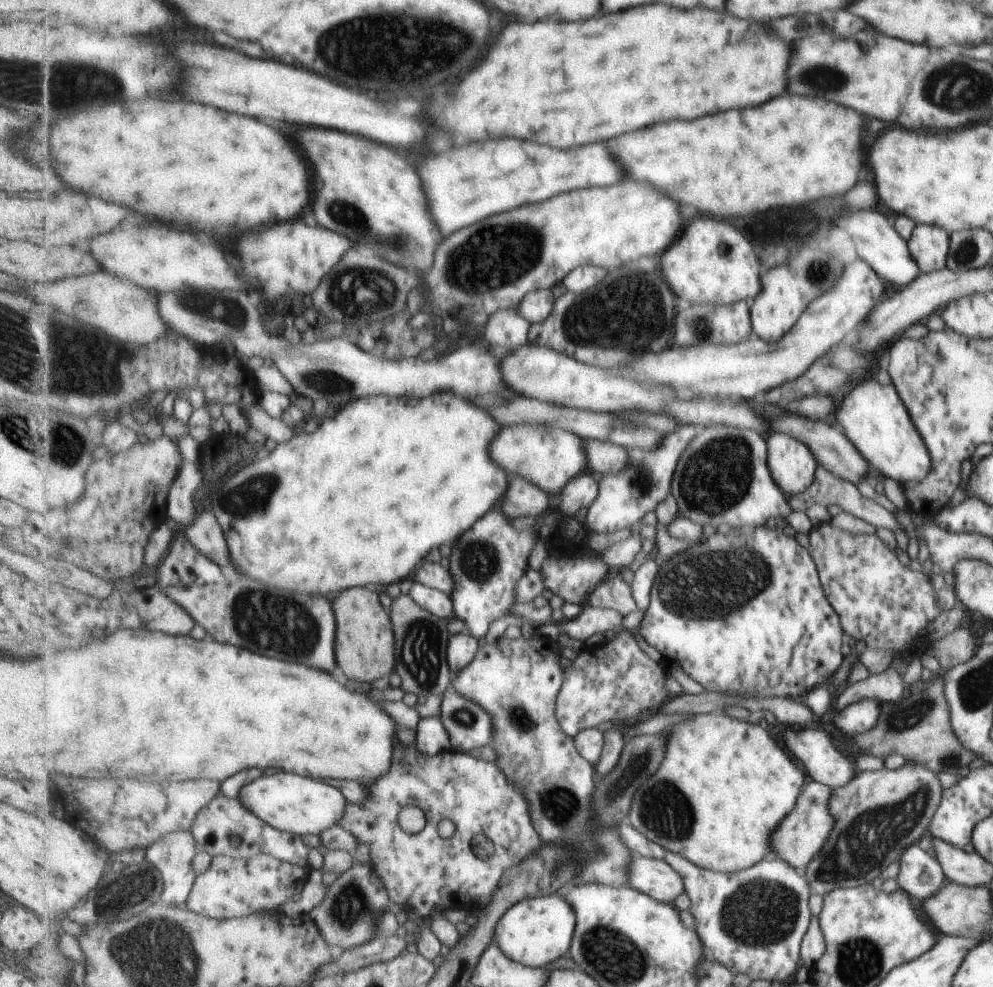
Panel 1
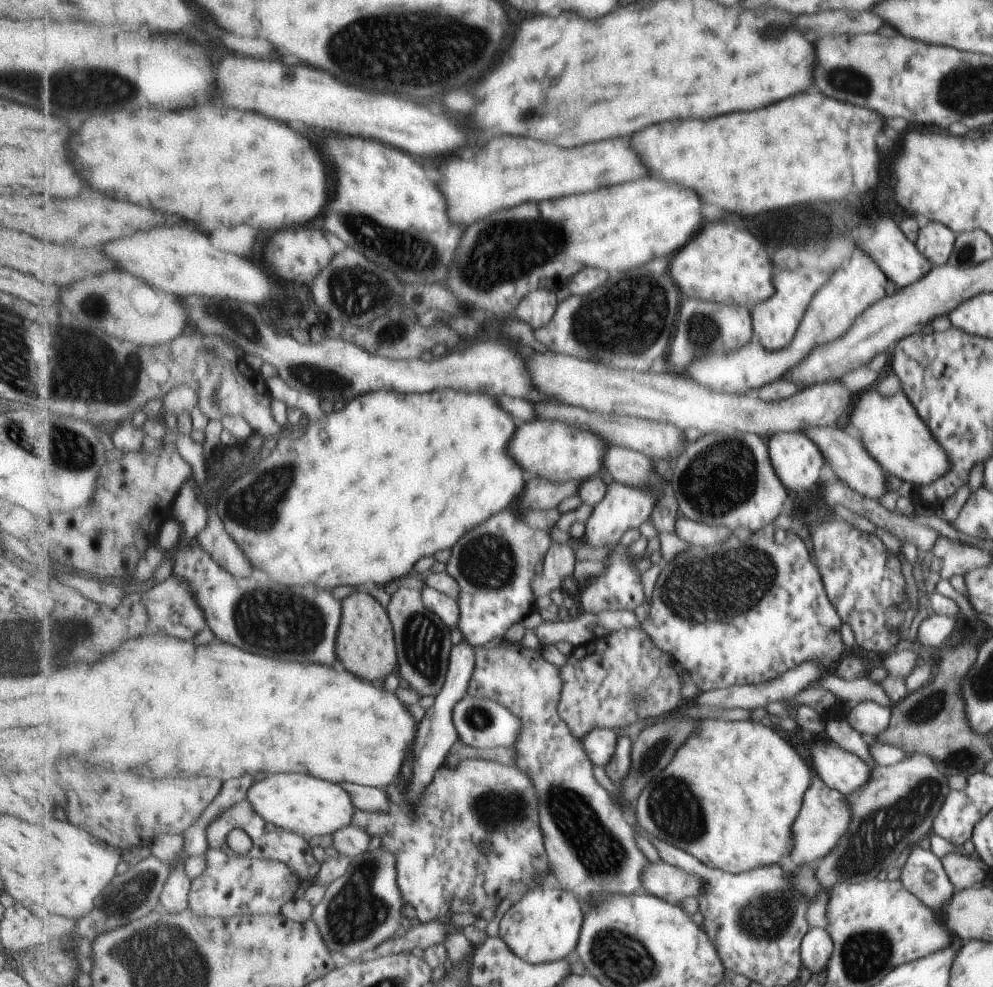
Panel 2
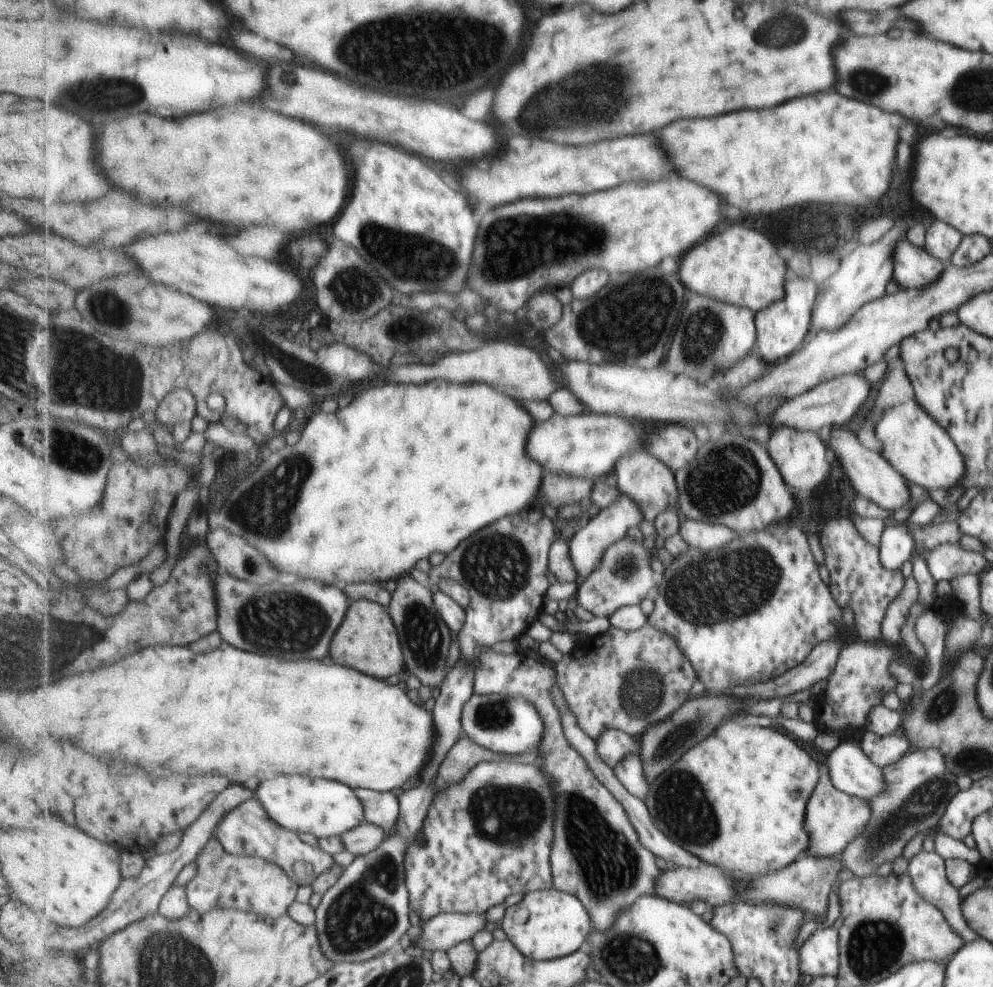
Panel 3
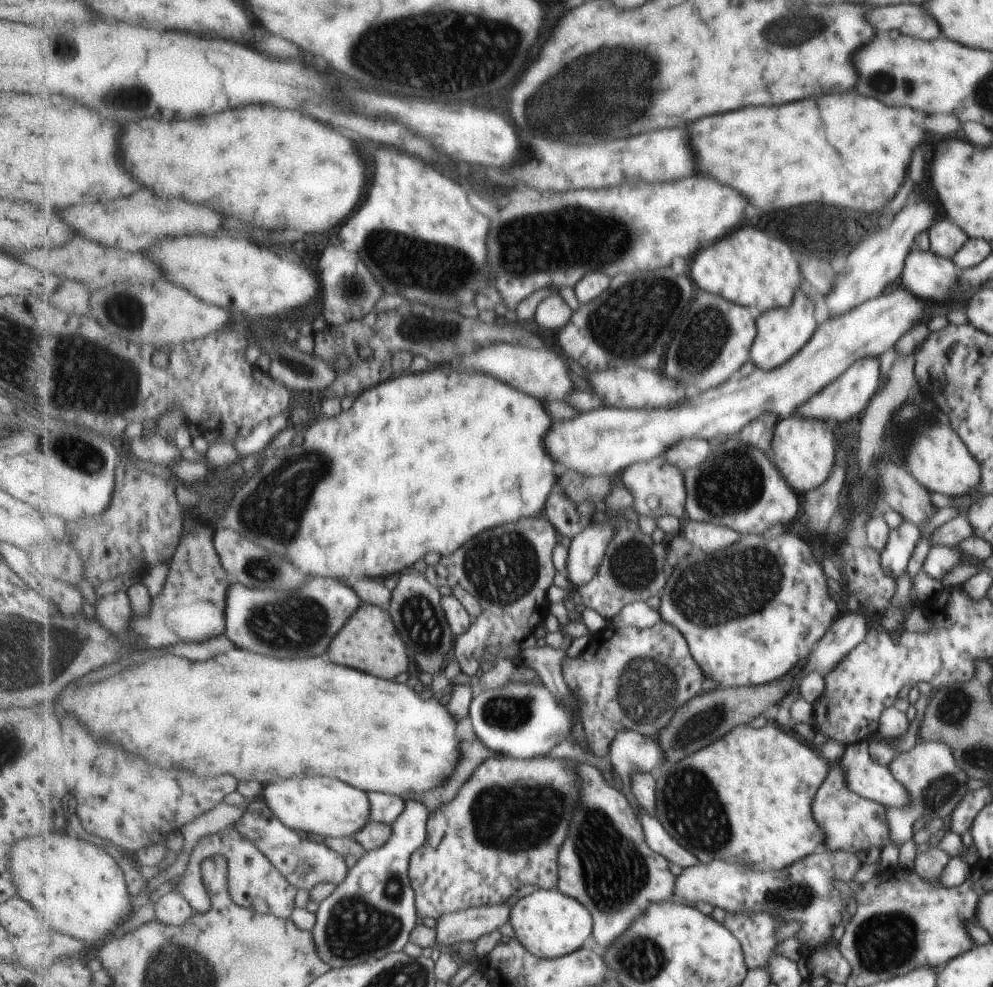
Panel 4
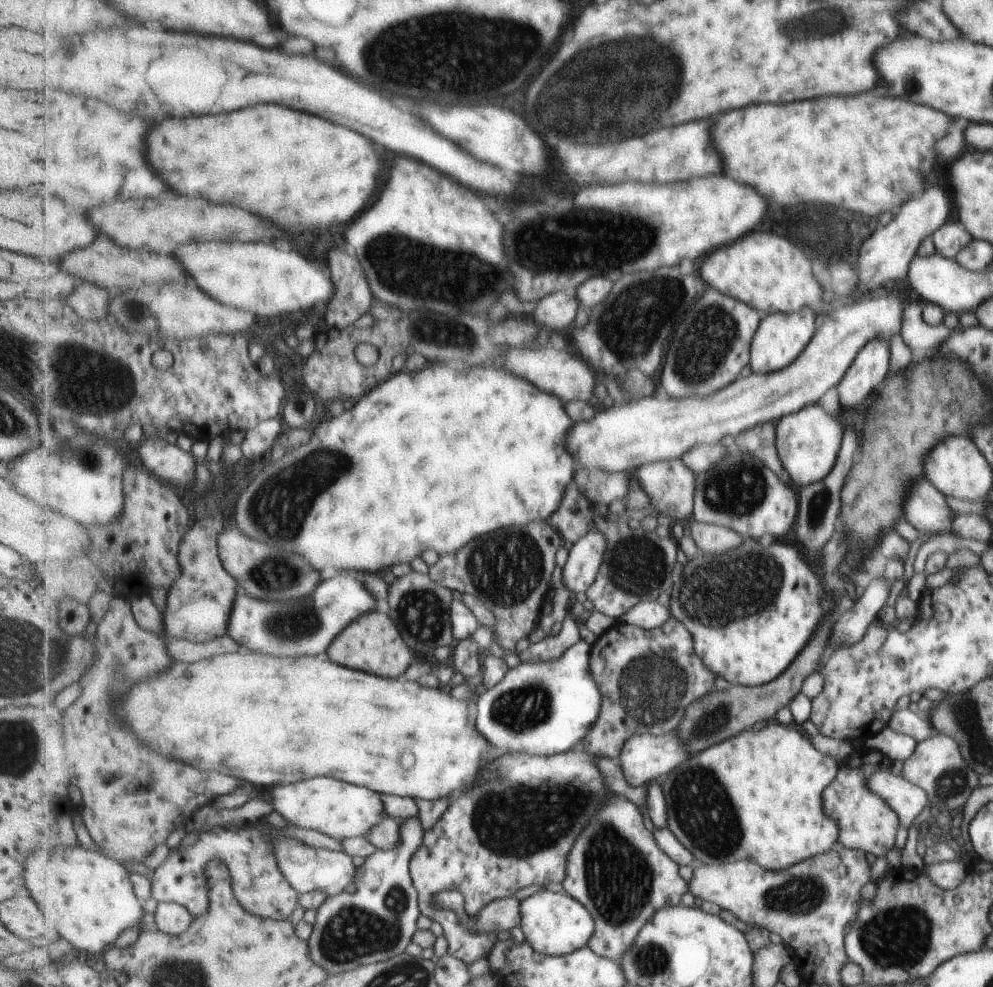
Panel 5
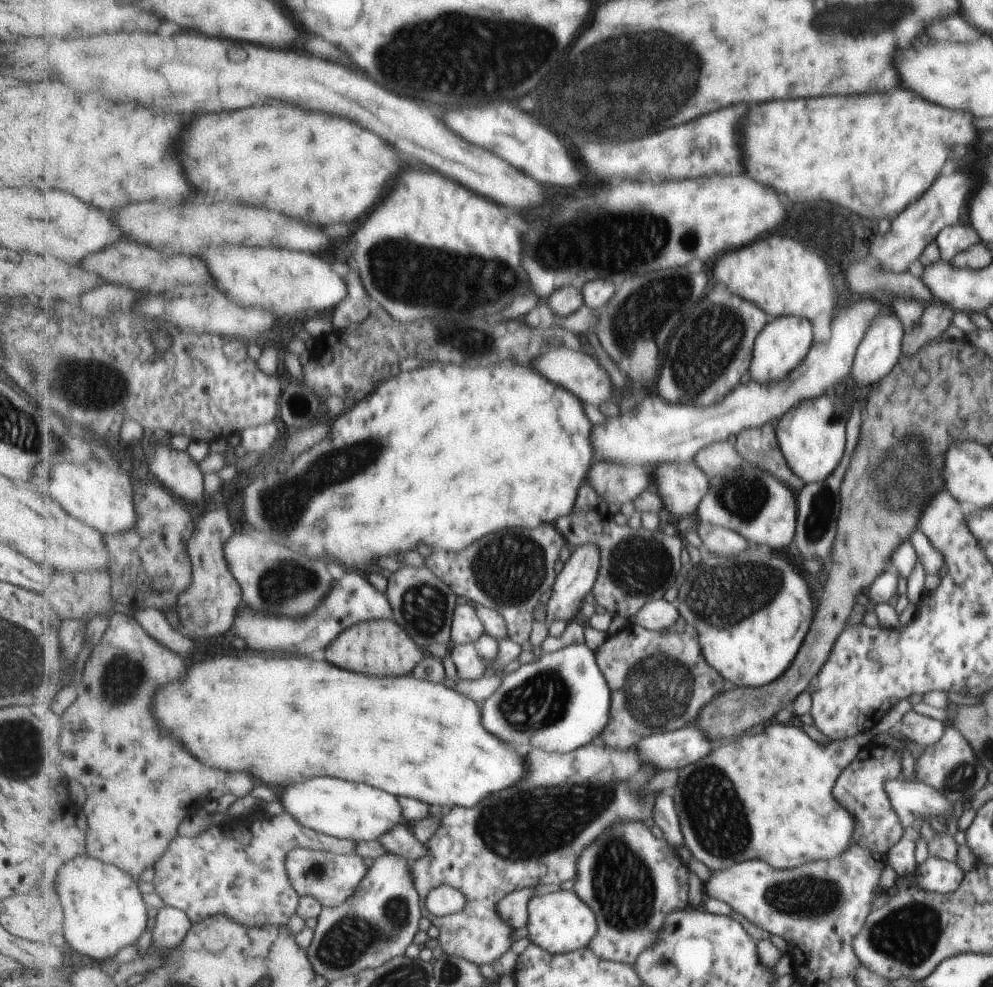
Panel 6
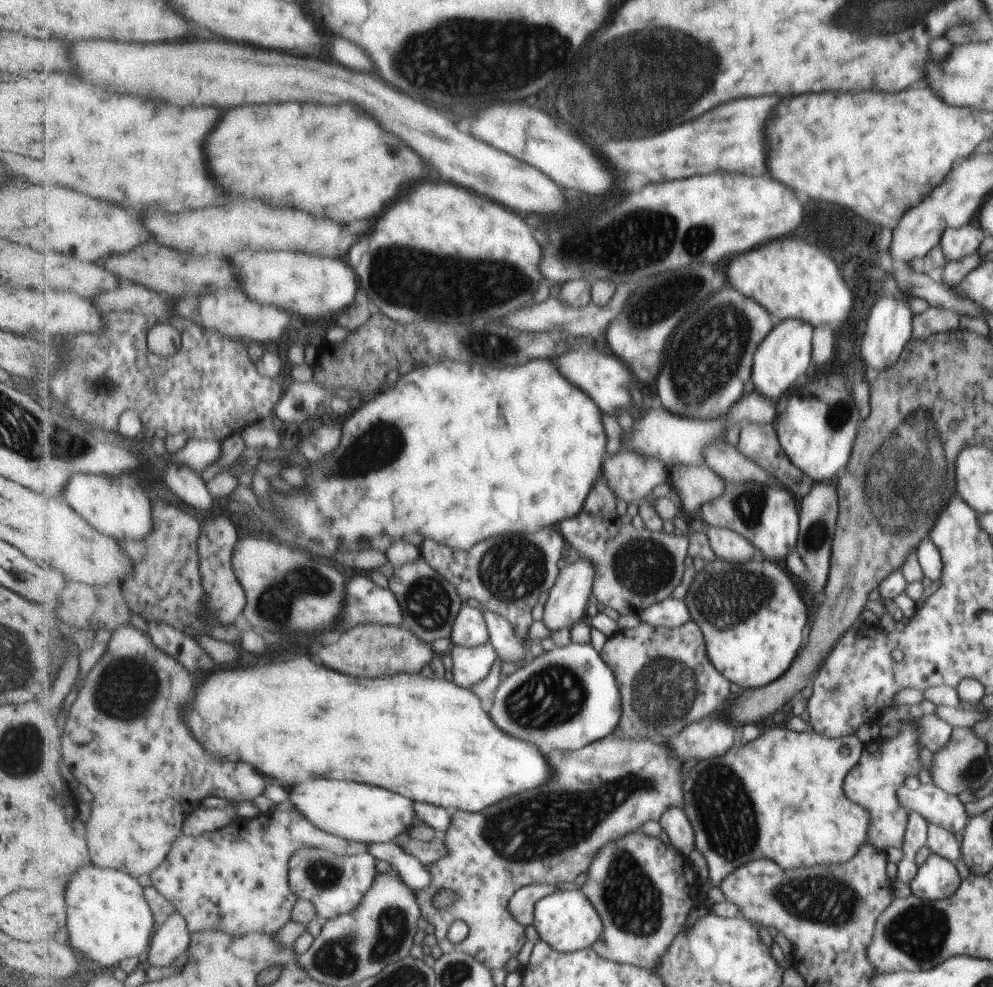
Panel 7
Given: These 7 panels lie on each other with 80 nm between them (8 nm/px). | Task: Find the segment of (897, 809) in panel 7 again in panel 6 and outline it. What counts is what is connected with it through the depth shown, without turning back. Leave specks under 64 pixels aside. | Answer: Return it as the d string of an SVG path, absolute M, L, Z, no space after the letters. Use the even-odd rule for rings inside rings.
M871 744L861 747L856 755L857 760L847 768L847 772L841 774L841 780L837 780L833 797L854 819L852 842L884 857L888 848L897 844L903 832L900 819L884 791L886 780L898 778L900 756L892 750Z

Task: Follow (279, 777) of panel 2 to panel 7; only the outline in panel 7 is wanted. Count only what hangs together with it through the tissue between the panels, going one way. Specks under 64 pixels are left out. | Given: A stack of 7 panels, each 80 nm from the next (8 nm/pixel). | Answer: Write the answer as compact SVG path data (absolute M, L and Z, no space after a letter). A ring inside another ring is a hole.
M311 780L309 784L299 784L291 790L291 803L316 827L367 845L396 842L396 838L403 831L409 831L418 822L415 800L379 786L347 780Z

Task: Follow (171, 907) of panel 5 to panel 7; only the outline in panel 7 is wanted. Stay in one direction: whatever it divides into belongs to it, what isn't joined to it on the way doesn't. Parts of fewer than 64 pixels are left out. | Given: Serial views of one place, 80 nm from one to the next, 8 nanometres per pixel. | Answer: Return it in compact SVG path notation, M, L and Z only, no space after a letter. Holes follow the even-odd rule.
M175 909L164 918L164 923L156 930L149 952L149 964L153 966L171 966L179 956L188 952L192 943L184 914Z

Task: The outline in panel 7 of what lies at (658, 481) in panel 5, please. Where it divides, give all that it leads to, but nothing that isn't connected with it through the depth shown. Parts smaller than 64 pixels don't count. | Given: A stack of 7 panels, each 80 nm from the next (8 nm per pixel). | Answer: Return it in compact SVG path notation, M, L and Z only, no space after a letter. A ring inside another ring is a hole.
M705 465L670 467L671 489L678 492L684 516L692 518L701 504L717 498L724 489L724 482Z

